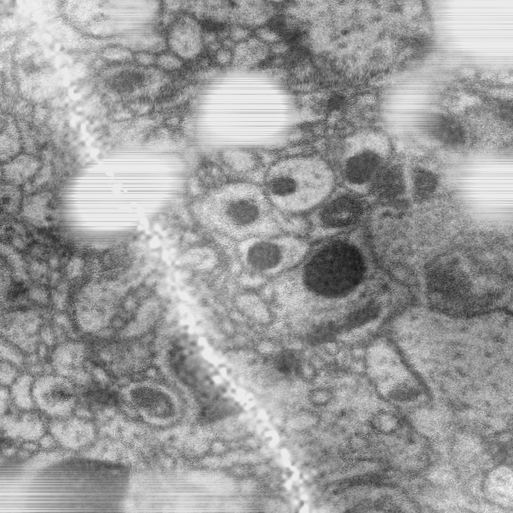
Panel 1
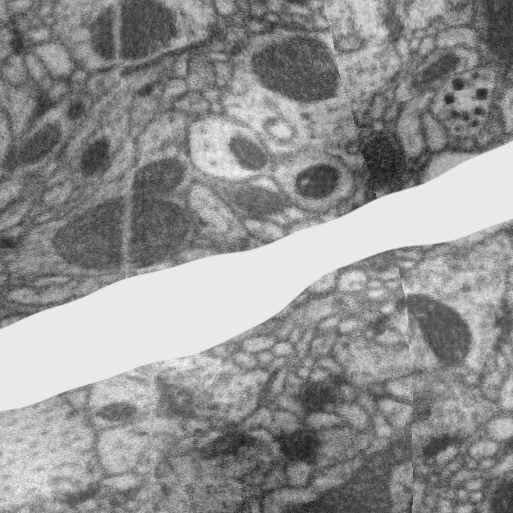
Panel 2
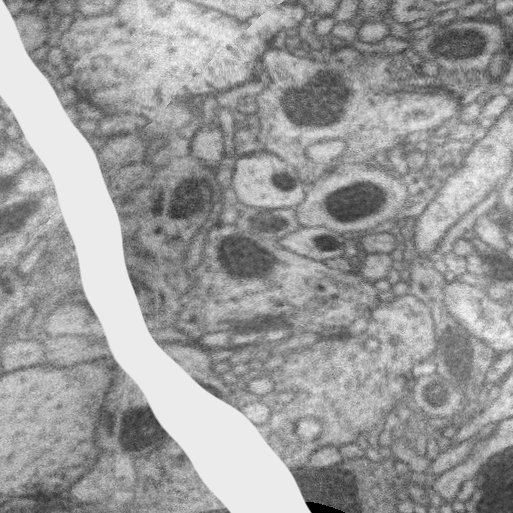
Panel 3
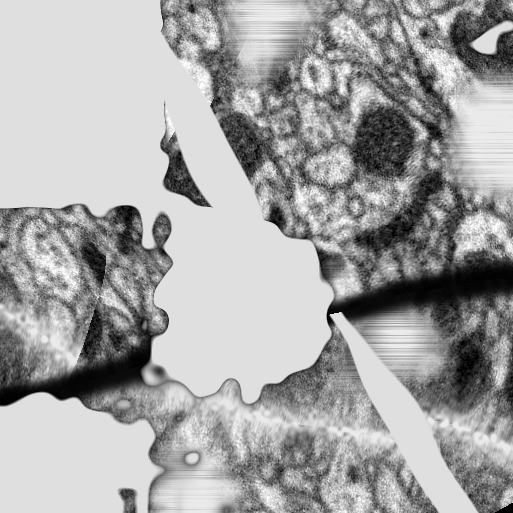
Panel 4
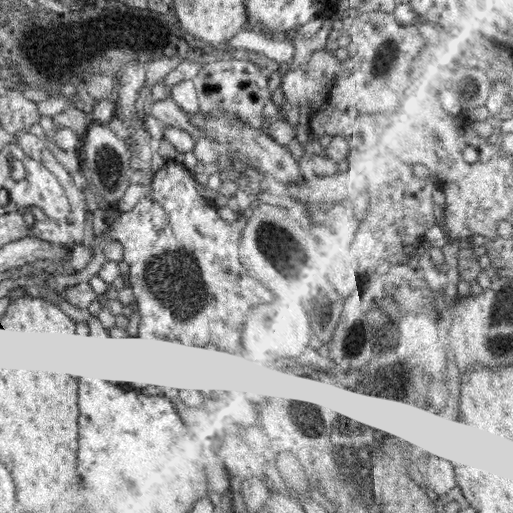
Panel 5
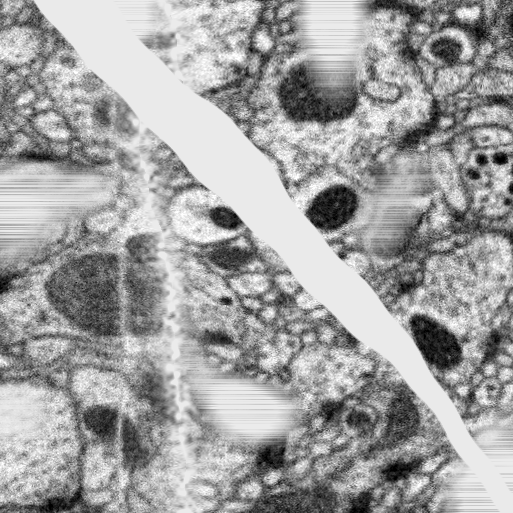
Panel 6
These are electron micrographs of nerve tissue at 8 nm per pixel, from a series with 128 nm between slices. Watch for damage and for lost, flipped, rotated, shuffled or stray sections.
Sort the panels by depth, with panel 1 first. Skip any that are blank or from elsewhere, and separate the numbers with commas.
1, 3, 5, 6, 2, 4

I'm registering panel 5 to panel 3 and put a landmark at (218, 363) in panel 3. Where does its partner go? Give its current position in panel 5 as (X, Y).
(469, 281)

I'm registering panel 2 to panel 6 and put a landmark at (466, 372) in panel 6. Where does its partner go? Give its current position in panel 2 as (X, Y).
(476, 348)

